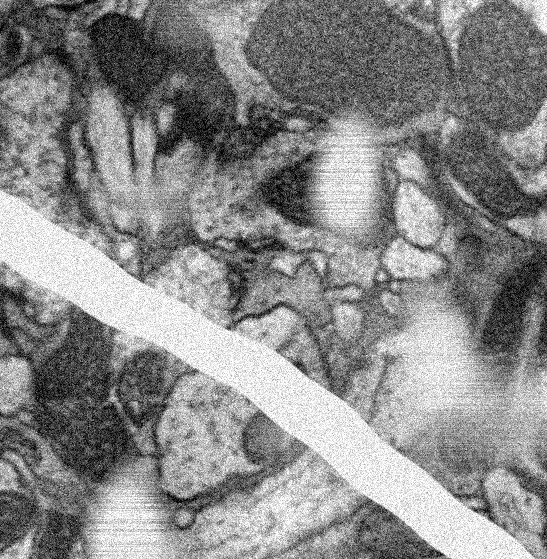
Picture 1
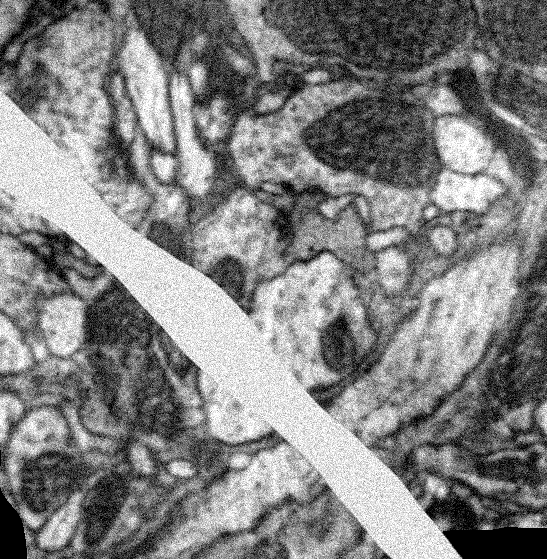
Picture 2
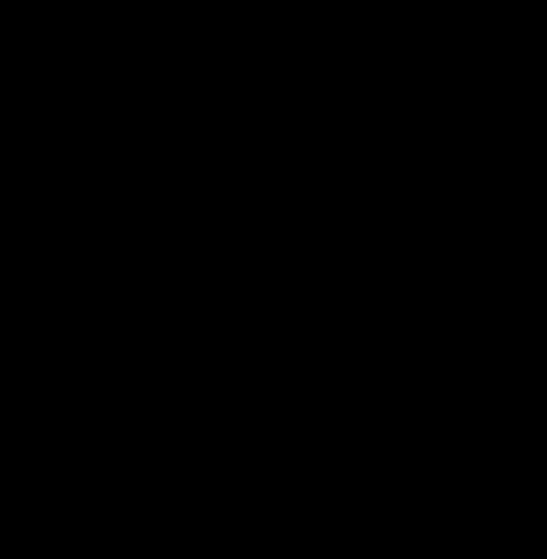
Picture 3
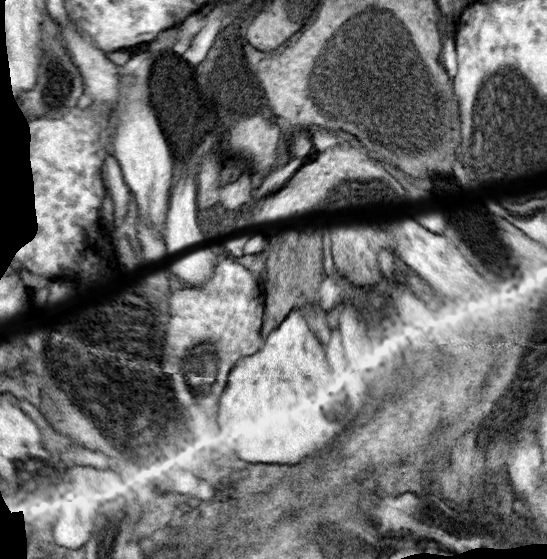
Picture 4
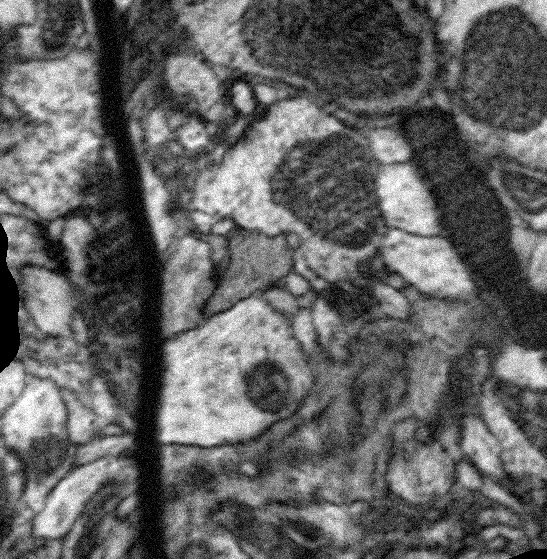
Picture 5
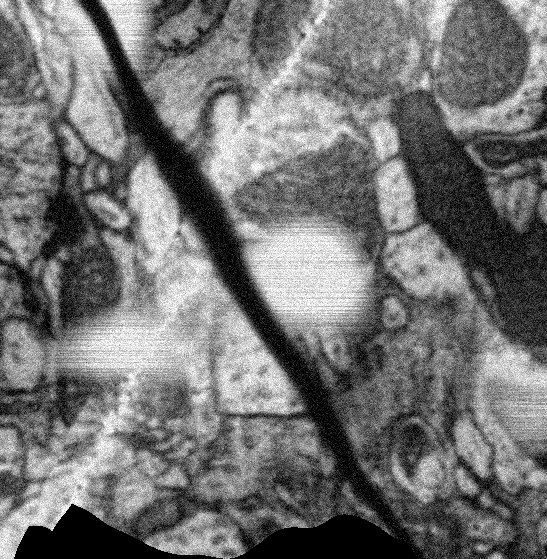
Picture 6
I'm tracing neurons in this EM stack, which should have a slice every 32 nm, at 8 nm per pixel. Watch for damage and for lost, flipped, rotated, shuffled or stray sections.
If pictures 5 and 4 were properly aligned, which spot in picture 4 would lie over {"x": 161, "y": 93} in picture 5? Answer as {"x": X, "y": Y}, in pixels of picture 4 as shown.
{"x": 219, "y": 154}

